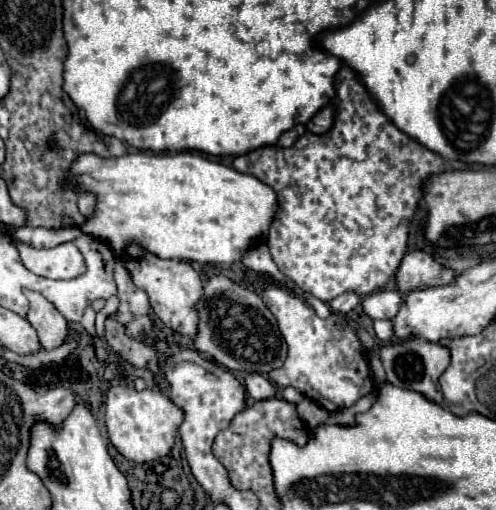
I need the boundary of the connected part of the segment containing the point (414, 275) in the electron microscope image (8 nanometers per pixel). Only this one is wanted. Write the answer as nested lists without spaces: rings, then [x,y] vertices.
[[[417,250],[405,254],[399,270],[397,270],[397,286],[403,296],[411,290],[427,288],[427,286],[443,286],[455,280],[453,270],[447,270],[443,264],[435,262],[429,254]]]

